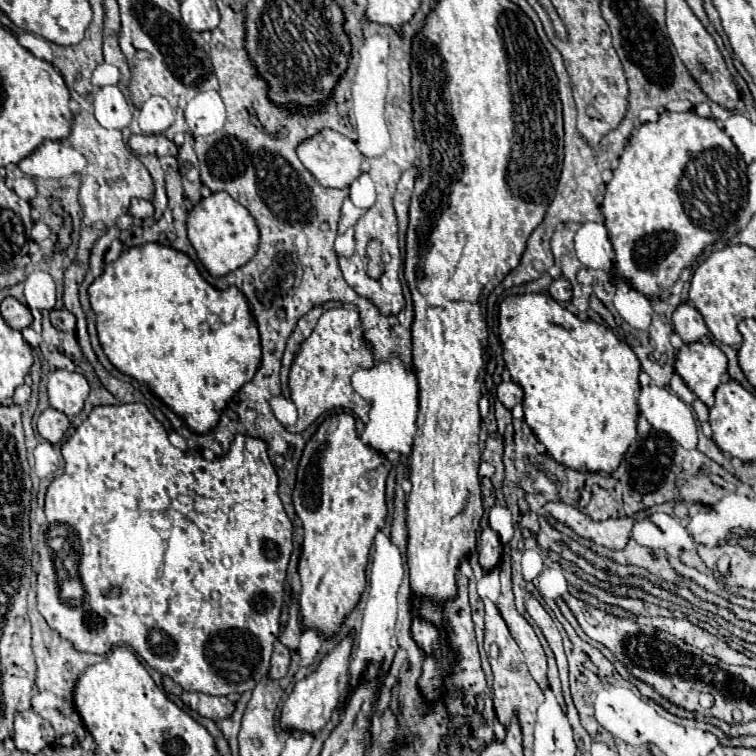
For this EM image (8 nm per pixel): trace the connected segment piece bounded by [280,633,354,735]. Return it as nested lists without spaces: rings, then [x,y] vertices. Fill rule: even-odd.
[[[348,633],[338,645],[336,649],[332,649],[330,653],[326,653],[318,665],[316,671],[312,671],[308,677],[304,677],[302,681],[298,681],[292,689],[292,693],[288,695],[288,699],[284,701],[282,707],[282,727],[288,729],[300,729],[306,733],[318,733],[326,721],[330,719],[332,711],[338,705],[338,697],[344,691],[344,685],[348,683],[348,661],[350,661],[350,651],[352,651],[352,643],[354,643],[354,635]]]

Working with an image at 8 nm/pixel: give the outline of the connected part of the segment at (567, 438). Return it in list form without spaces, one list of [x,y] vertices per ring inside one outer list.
[[[548,293],[506,297],[500,305],[498,331],[502,357],[510,377],[524,389],[524,421],[546,447],[546,453],[560,465],[576,471],[612,473],[636,439],[640,361],[610,329],[590,319],[580,321]]]

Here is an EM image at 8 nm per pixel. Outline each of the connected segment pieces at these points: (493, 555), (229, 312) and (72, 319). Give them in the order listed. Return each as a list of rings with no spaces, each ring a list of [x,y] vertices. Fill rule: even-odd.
[[[484,527],[480,537],[480,549],[478,549],[478,559],[482,569],[490,571],[500,561],[500,553],[502,553],[502,545],[500,545],[498,533],[492,531],[490,527]]]
[[[146,243],[146,245],[140,245],[140,247],[130,247],[128,251],[124,251],[118,261],[106,265],[104,273],[88,287],[88,295],[90,295],[90,305],[92,305],[92,311],[96,313],[96,329],[98,329],[98,339],[100,339],[100,345],[106,353],[106,357],[110,359],[110,363],[122,371],[124,375],[130,375],[134,377],[136,381],[140,383],[146,383],[186,425],[190,431],[198,433],[198,435],[204,435],[204,433],[210,433],[218,421],[220,421],[220,413],[222,409],[226,407],[226,403],[240,391],[240,387],[244,383],[248,383],[256,369],[260,367],[260,357],[262,357],[262,349],[260,349],[260,337],[258,337],[258,329],[256,329],[256,321],[248,309],[248,303],[246,303],[246,297],[236,289],[236,287],[228,287],[226,291],[218,291],[214,289],[210,283],[204,281],[204,277],[200,275],[200,271],[196,269],[194,261],[182,253],[182,251],[176,251],[172,247],[164,247],[164,245],[158,245],[158,243]]]
[[[52,309],[50,311],[50,323],[64,333],[76,331],[76,317],[68,309]]]

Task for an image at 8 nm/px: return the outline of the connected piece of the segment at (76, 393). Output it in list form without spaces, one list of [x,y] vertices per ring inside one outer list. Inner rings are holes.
[[[58,369],[52,371],[48,377],[50,407],[64,413],[66,417],[76,417],[82,411],[88,391],[88,381],[80,373]]]

